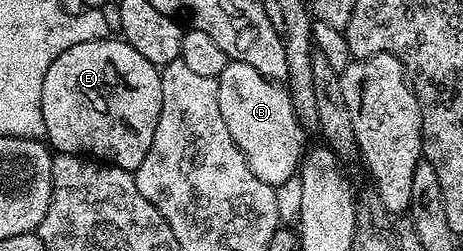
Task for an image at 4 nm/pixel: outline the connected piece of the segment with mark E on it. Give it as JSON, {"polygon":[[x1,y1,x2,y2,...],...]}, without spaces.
{"polygon":[[117,36,75,44,55,58,51,68,47,68,47,76,43,76,41,107,45,138,57,154,81,156,88,152,108,165,135,172,139,164,143,164,151,140,155,140,155,124,159,124,159,112,163,108,161,70,153,66,151,60,143,60,131,44]]}

